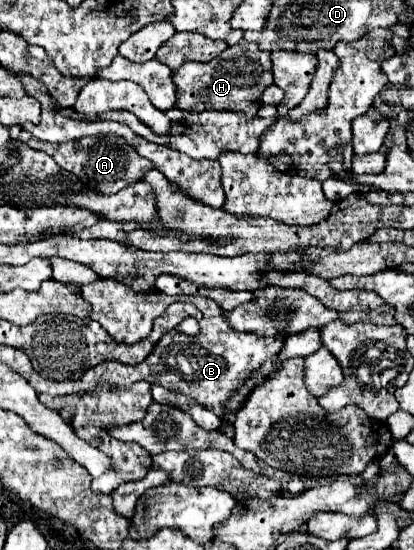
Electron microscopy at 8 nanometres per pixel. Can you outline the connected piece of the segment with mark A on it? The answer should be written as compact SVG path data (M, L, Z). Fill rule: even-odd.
M20 130L18 140L22 140L24 144L28 144L34 150L42 150L42 152L50 154L64 170L76 174L86 186L90 186L92 190L102 192L102 194L114 194L114 192L122 190L124 186L138 182L142 178L142 174L148 168L152 168L150 160L142 158L130 144L126 144L122 138L118 138L114 134L86 136L80 140L66 142L66 144L48 144L38 138L32 138L32 134L28 134L26 130Z

